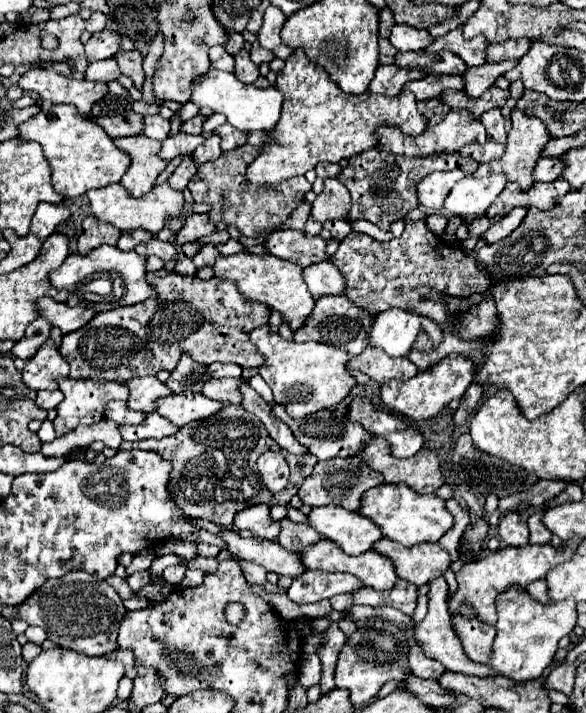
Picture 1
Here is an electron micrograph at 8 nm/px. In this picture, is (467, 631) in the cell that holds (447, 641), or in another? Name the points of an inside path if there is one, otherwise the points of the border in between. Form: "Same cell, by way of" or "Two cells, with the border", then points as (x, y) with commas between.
Two cells, with the border (453, 616), (452, 627), (460, 638), (460, 643), (463, 645), (468, 659), (479, 664), (489, 665)

